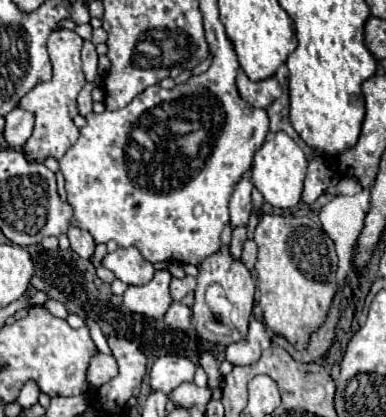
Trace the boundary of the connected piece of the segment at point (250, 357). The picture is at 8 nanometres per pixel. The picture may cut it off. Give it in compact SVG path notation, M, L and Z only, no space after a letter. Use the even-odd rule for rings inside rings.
M251 319L249 333L245 335L245 339L231 343L225 351L225 357L231 365L253 365L259 361L261 353L267 347L269 347L269 337L265 325L257 319Z

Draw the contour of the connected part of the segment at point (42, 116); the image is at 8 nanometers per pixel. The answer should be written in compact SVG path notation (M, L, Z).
M69 29L53 31L47 41L47 53L53 65L53 77L51 81L35 85L21 101L19 107L35 115L35 127L33 135L27 139L25 145L35 147L35 161L45 161L47 157L61 159L69 147L73 147L79 139L79 129L73 125L73 117L77 115L77 95L83 89L83 71L79 61L79 49L83 45L83 39Z

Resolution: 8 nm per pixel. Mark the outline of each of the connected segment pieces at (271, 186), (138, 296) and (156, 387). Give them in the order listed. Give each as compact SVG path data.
M279 131L275 133L273 139L265 141L263 147L255 153L253 167L251 167L251 181L271 207L293 209L301 201L305 173L307 173L307 159L305 159L303 149L287 133Z
M163 269L163 271L157 271L147 285L129 287L123 293L125 307L131 313L139 313L149 319L163 319L165 311L173 303L169 295L169 281L171 281L171 273Z
M177 355L159 357L153 363L151 373L149 373L151 391L161 391L161 393L169 395L181 383L193 381L195 369L197 367L187 357L177 357Z

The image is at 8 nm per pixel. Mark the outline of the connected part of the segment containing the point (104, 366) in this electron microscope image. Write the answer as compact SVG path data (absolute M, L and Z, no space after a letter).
M97 353L97 355L91 359L89 371L87 371L87 379L91 381L91 389L95 389L95 387L111 381L117 373L119 373L119 367L117 367L115 357L113 357L113 355Z

